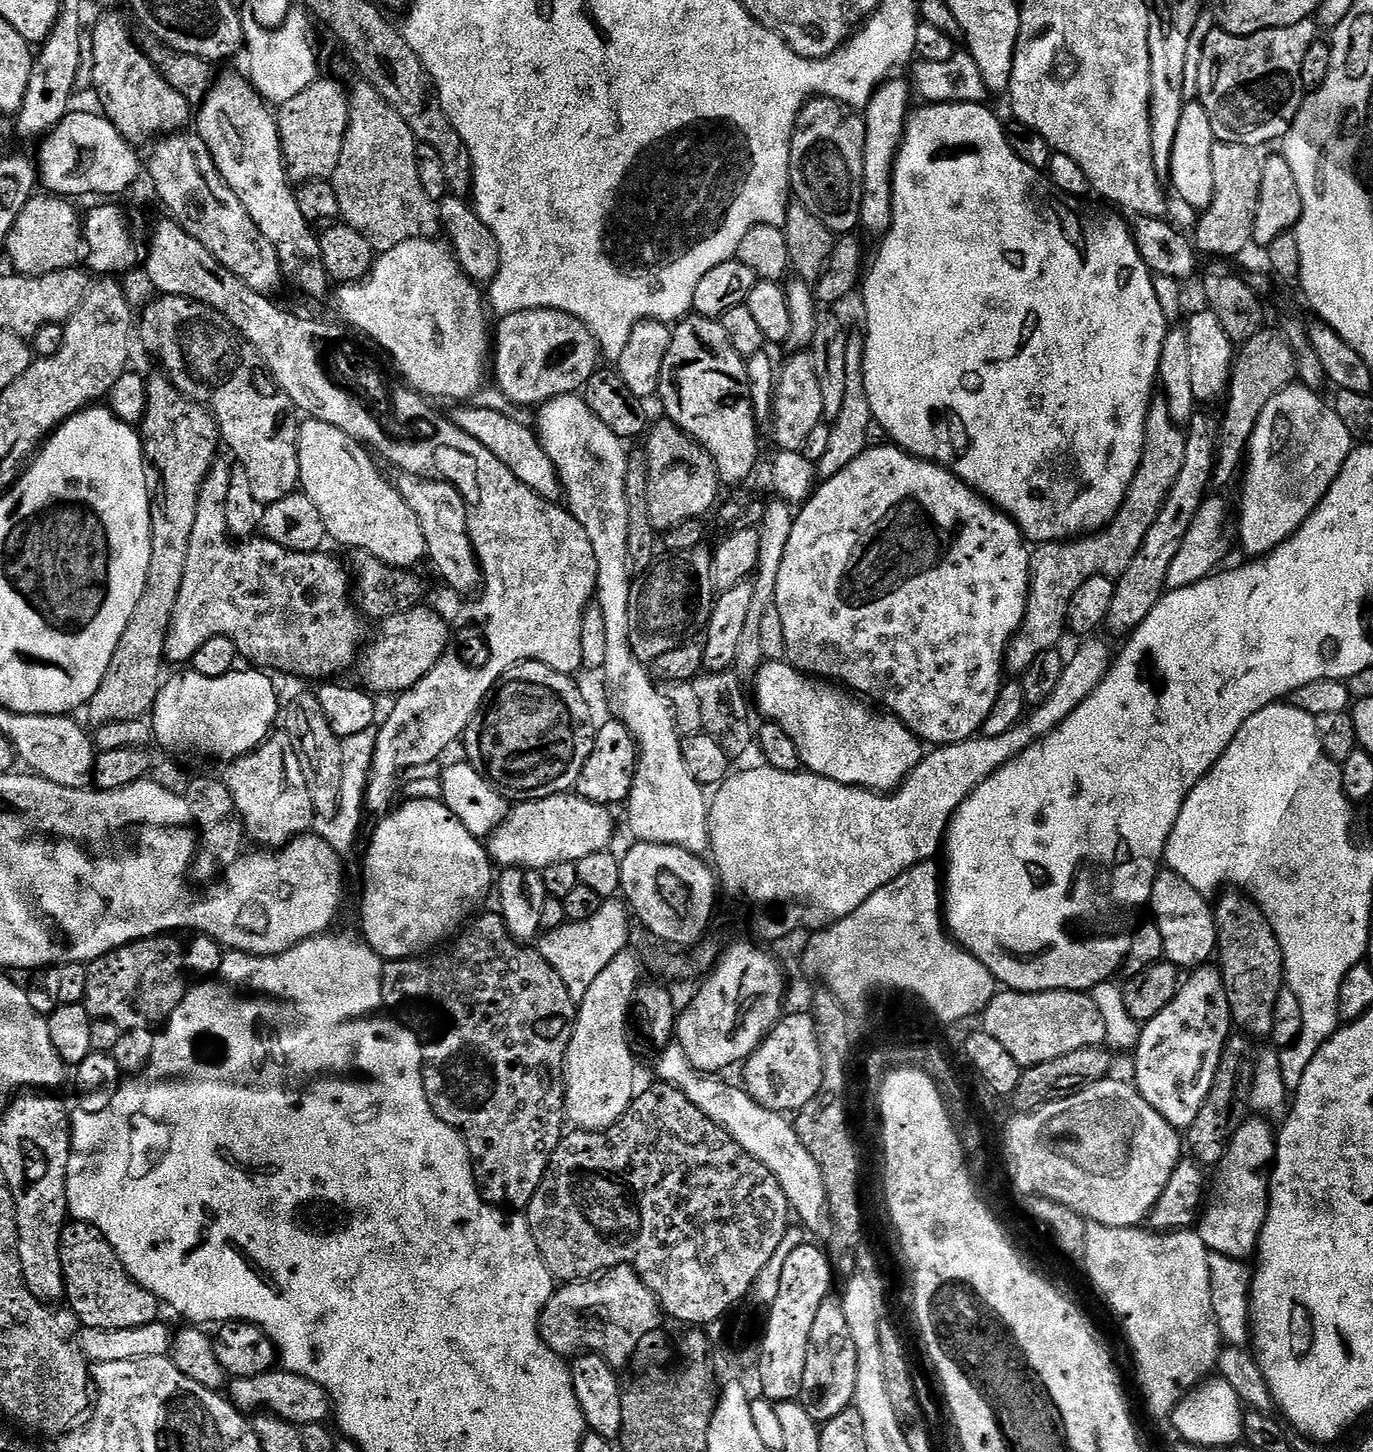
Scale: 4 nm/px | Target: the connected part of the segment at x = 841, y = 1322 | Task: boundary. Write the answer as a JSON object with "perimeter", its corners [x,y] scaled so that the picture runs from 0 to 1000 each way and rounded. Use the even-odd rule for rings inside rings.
{"perimeter":[[[602,895],[593,907],[590,924],[587,924],[587,946],[584,946],[584,957],[581,963],[590,977],[599,982],[605,977],[609,977],[613,971],[621,969],[624,952],[625,930],[622,927],[619,913],[616,911],[616,902],[611,895]]]}

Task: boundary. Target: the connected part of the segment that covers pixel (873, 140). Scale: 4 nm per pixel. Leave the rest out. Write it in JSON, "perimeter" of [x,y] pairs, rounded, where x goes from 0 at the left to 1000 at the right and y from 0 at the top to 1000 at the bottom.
{"perimeter":[[[647,54],[635,65],[631,74],[629,75],[629,89],[629,138],[626,145],[626,154],[632,160],[643,161],[650,154],[650,116],[653,113],[653,106],[655,97],[658,96],[658,86],[663,79],[661,71],[666,68],[662,56]]]}

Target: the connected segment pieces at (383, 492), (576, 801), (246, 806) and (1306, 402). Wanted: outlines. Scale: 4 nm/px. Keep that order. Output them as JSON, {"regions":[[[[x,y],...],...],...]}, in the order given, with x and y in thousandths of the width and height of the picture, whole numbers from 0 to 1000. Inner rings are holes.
{"regions":[[[[222,289],[218,293],[218,336],[232,348],[240,370],[256,379],[269,380],[286,390],[303,390],[310,383],[307,362],[296,348],[288,333],[274,323],[272,312],[262,304],[237,291]]],[[[419,545],[407,545],[391,551],[385,550],[381,552],[382,554],[379,554],[377,556],[376,554],[371,556],[370,563],[358,572],[358,575],[354,579],[356,590],[365,598],[383,597],[395,599],[403,596],[403,594],[419,594],[428,591],[430,588],[436,588],[445,582],[443,581],[445,580],[446,575],[449,573],[449,567],[446,565],[446,557],[445,556],[436,552],[430,552]]],[[[199,503],[186,517],[168,524],[165,529],[166,532],[162,534],[162,539],[170,550],[171,561],[177,565],[180,578],[186,581],[184,582],[192,585],[205,584],[216,576],[222,575],[231,567],[218,519],[209,503]]],[[[950,266],[934,268],[925,274],[925,277],[922,277],[922,282],[919,282],[916,287],[916,293],[913,293],[905,326],[906,342],[903,344],[903,375],[910,380],[910,384],[924,382],[947,364],[948,360],[954,357],[961,344],[969,337],[972,329],[975,329],[977,321],[985,310],[986,304],[983,296],[980,296],[980,291],[975,288],[972,280],[968,276],[966,278],[960,271]]]]}

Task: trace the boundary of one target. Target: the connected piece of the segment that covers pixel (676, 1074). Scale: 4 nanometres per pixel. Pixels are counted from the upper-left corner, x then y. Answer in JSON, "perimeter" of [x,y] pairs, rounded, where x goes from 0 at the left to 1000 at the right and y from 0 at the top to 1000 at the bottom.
{"perimeter":[[[487,719],[480,727],[478,738],[481,741],[479,742],[483,746],[489,747],[497,751],[497,753],[500,753],[500,756],[503,756],[503,759],[505,759],[505,762],[508,762],[508,764],[514,767],[514,770],[528,777],[535,784],[535,787],[538,787],[538,789],[543,792],[543,795],[552,798],[552,800],[555,800],[555,803],[558,803],[558,806],[561,806],[561,809],[567,811],[567,817],[570,817],[575,831],[591,851],[604,852],[606,848],[606,837],[601,812],[596,800],[581,784],[579,775],[575,769],[554,761],[538,746],[529,747],[524,744],[527,742],[524,740],[509,738],[503,731],[503,729],[500,729],[500,723],[497,723],[495,719]]]}

